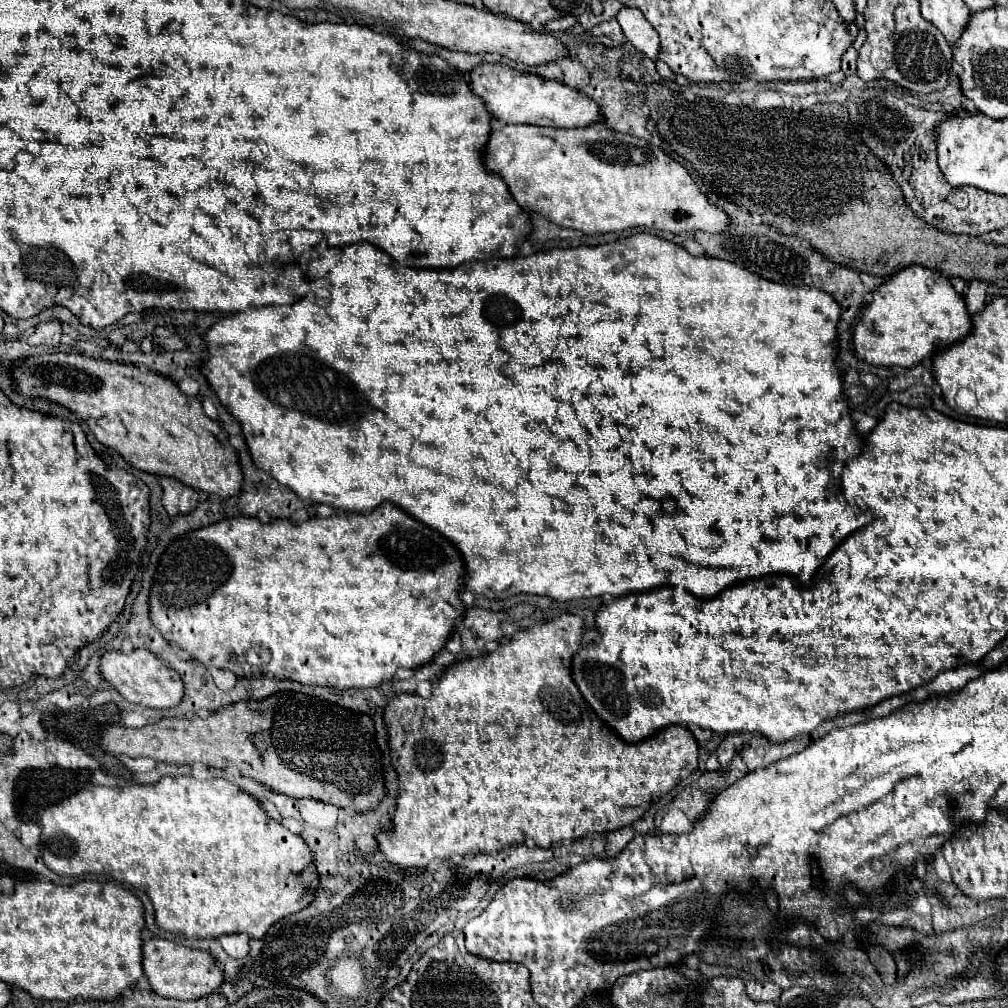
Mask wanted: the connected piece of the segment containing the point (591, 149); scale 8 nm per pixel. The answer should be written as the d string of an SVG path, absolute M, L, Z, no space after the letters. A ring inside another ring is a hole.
M494 124L486 146L484 166L504 178L512 196L524 210L528 208L532 214L540 214L558 226L582 230L586 234L622 232L628 228L648 228L670 234L696 230L718 234L730 226L728 214L714 206L692 180L688 170L674 158L670 158L660 146L632 134L602 128L600 124L572 130Z

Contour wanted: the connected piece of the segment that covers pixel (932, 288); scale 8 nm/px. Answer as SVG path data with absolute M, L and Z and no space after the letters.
M910 266L900 270L898 274L884 280L884 284L872 294L872 302L862 312L862 322L854 326L854 346L860 360L874 364L874 366L899 366L910 368L920 364L924 358L930 358L936 352L942 352L956 342L964 340L972 330L972 318L966 308L964 296L958 294L948 276L942 272L934 272L922 266Z

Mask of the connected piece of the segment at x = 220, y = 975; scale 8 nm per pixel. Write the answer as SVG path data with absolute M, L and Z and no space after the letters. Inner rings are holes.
M152 938L144 942L144 974L156 994L176 1000L198 1000L210 996L224 982L224 972L218 968L210 952L178 946L164 938Z

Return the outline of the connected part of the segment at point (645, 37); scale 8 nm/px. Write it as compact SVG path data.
M622 8L616 20L634 48L638 48L648 58L658 60L658 50L660 50L658 32L650 26L650 22L642 16L642 12L638 12L636 8Z

